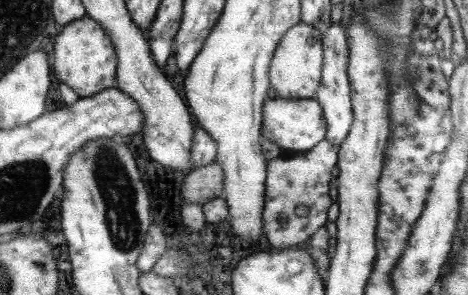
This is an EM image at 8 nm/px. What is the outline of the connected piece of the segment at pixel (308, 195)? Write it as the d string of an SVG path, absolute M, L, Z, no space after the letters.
M322 141L310 152L290 159L271 159L266 175L266 207L263 209L265 237L273 249L283 250L309 241L312 235L325 226L327 210L332 204L329 196L331 171L338 164L338 147Z

